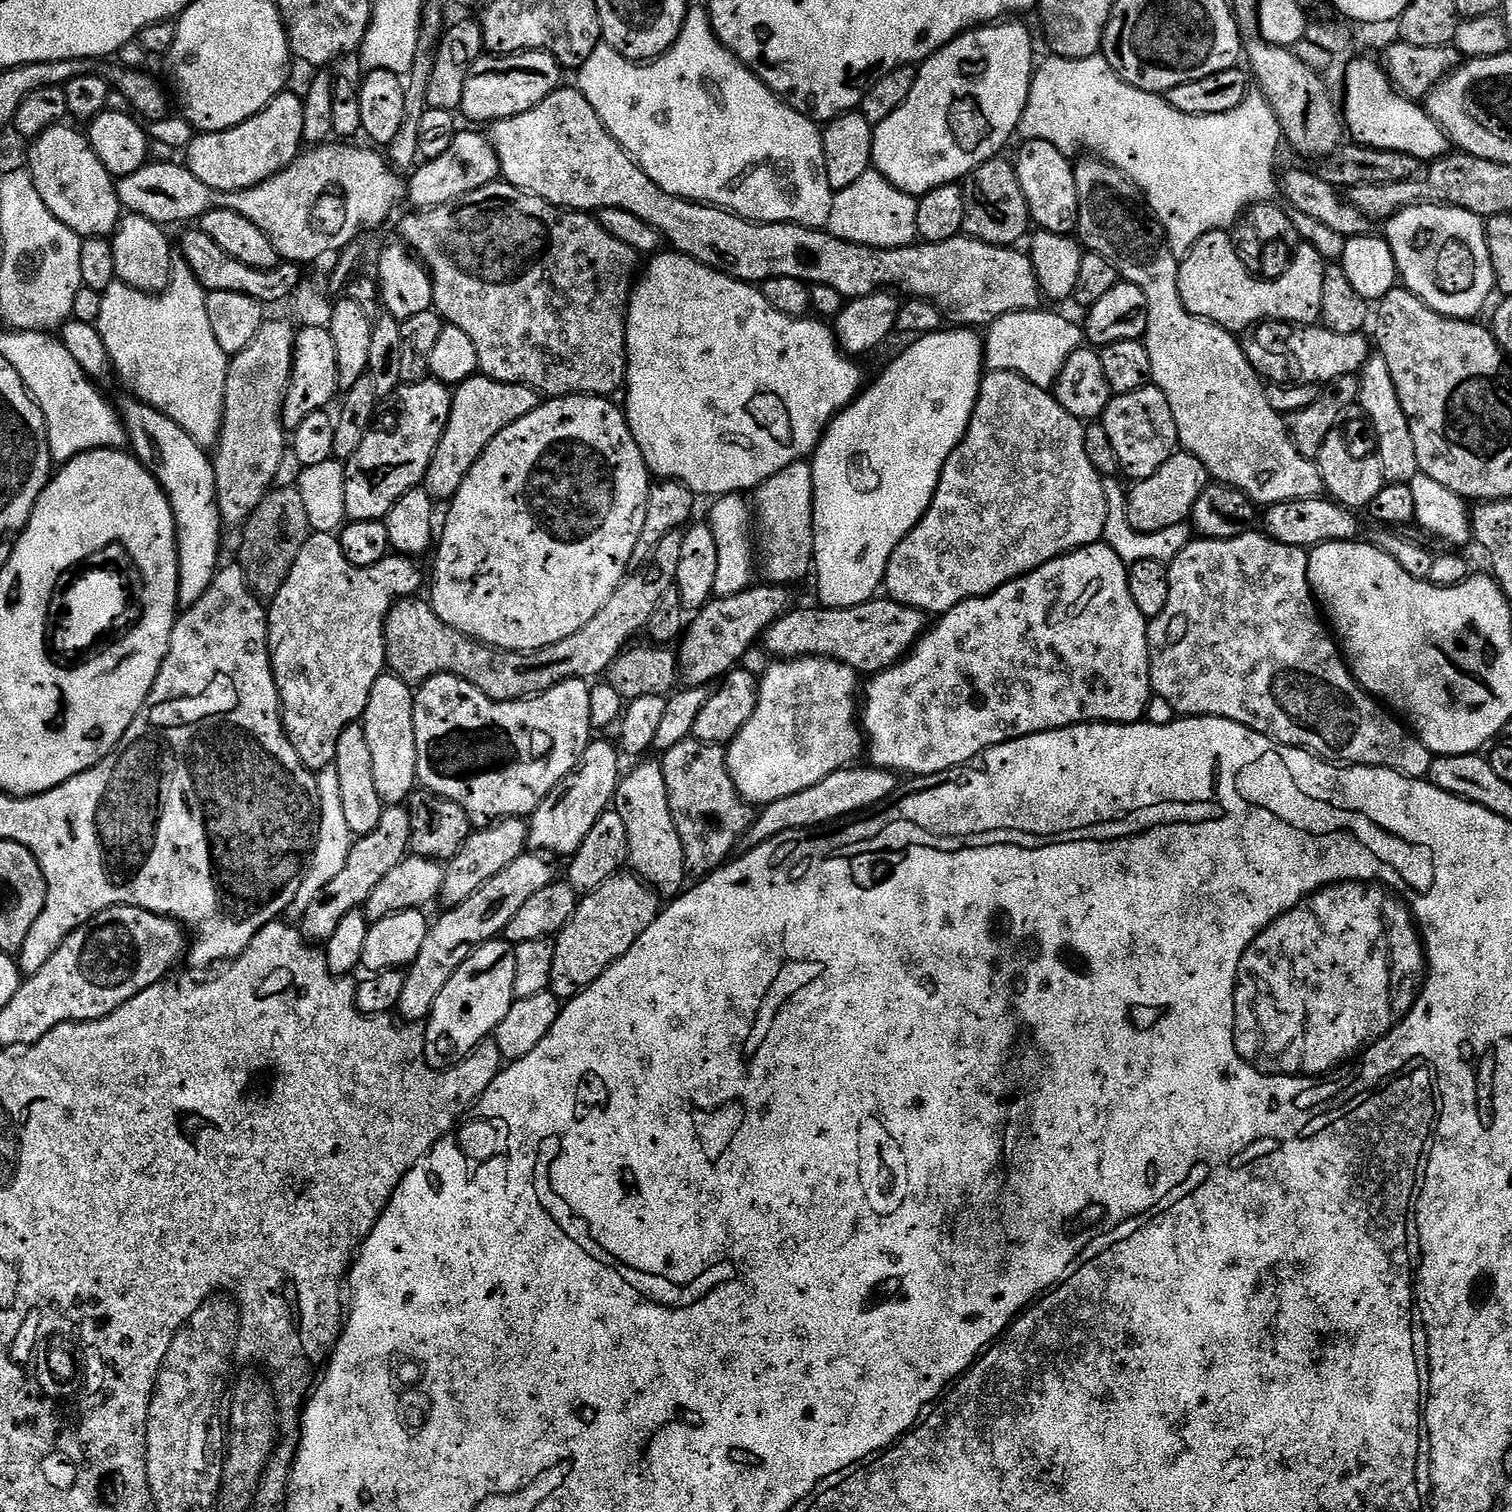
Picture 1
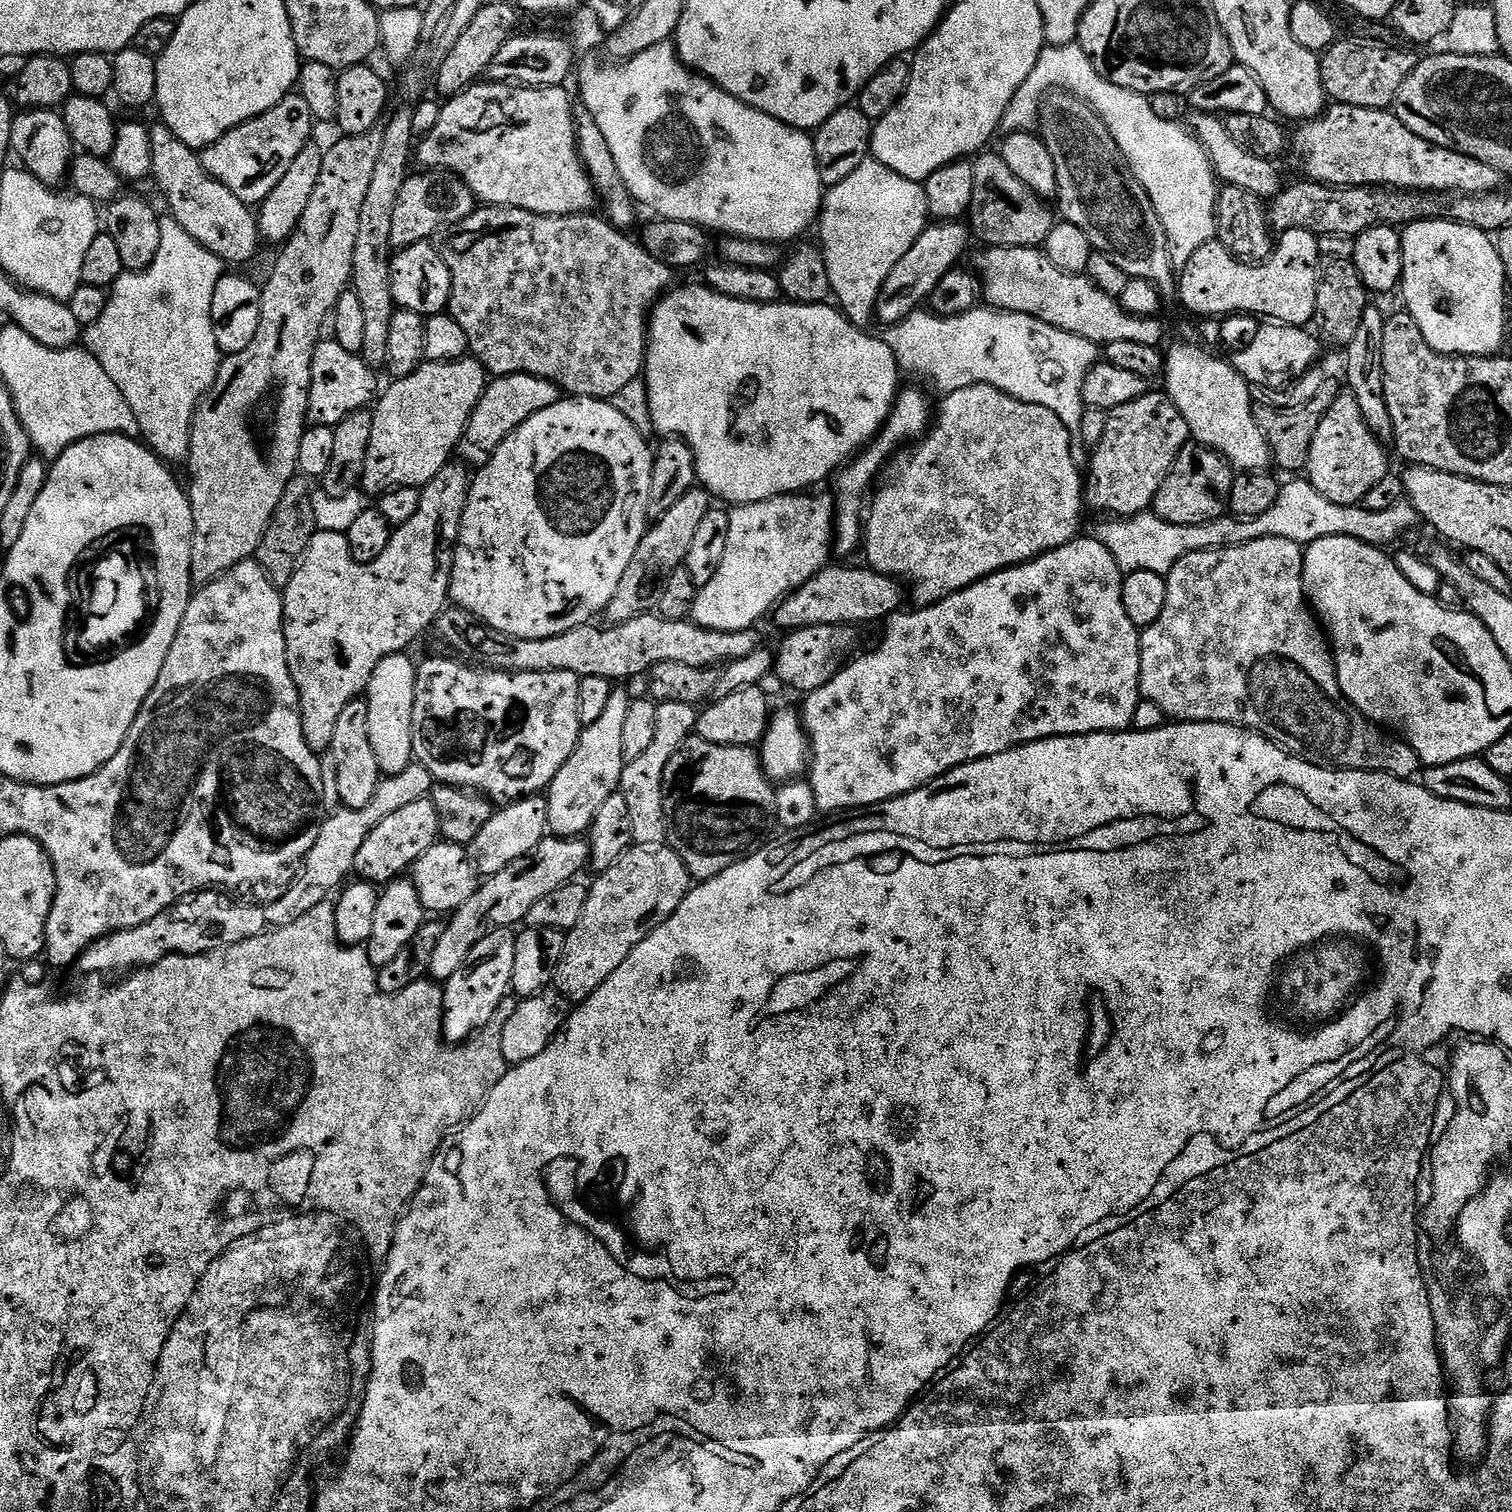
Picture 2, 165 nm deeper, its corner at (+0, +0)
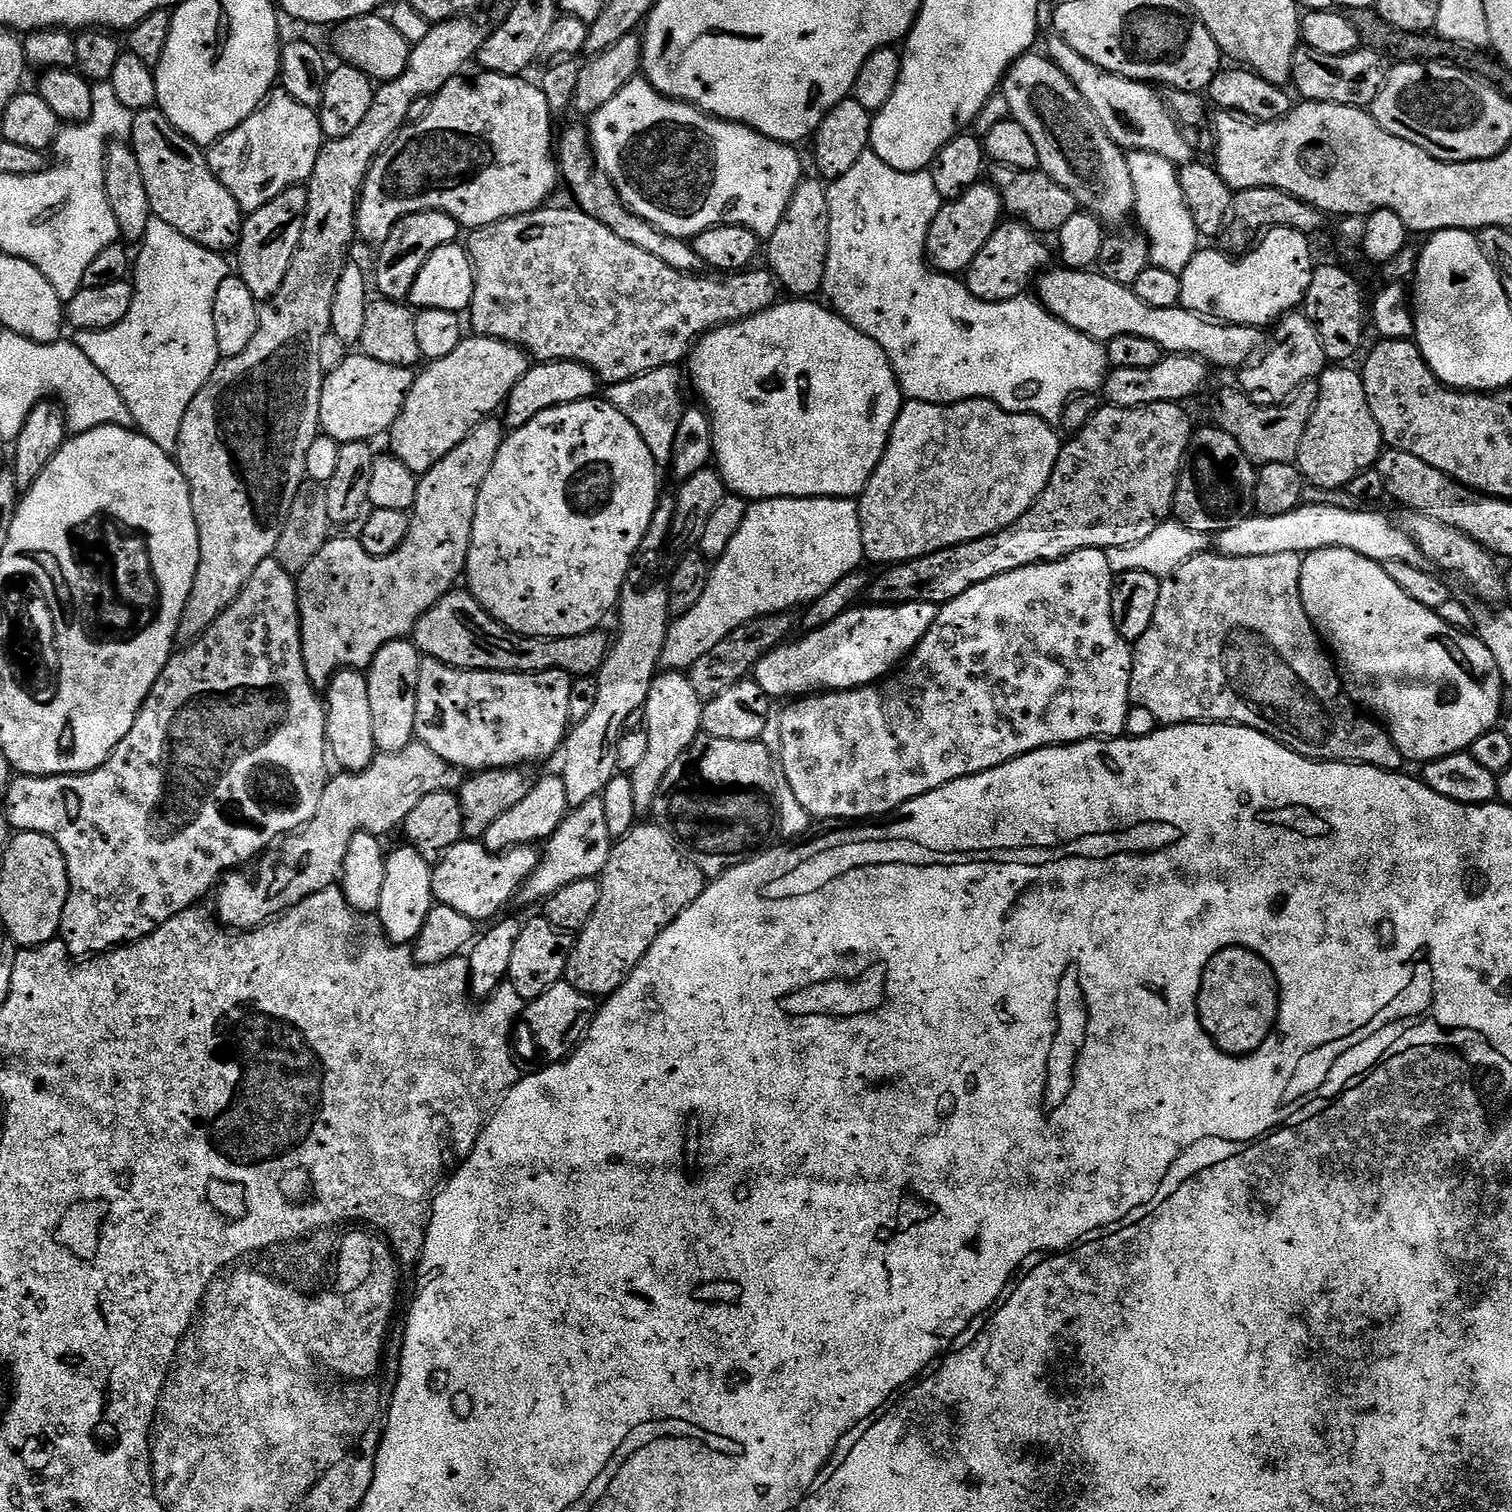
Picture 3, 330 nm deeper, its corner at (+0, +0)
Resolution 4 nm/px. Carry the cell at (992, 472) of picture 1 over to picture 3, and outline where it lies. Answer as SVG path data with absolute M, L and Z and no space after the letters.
M908 400L901 407L898 418L894 422L884 456L878 462L870 482L866 482L863 492L858 497L865 557L869 561L873 560L874 563L880 564L879 566L902 564L906 560L922 558L926 554L934 554L944 548L993 536L1006 530L1011 524L1018 522L1018 518L1022 518L1022 514L1030 511L1036 499L1042 494L1042 490L1046 490L1046 486L1050 482L1050 474L1054 474L1054 466L1058 462L1058 454L1062 447L1062 439L1060 440L1059 435L1061 436L1061 433L1042 417L1021 412L1007 412L989 400L963 400L957 404L931 404L930 402Z

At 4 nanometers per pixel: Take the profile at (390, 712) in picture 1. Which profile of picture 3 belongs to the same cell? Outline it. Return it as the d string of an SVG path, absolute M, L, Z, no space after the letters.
M411 639L395 640L373 658L366 669L370 686L370 710L374 721L374 742L380 752L406 750L416 740L416 699L420 677L420 651Z

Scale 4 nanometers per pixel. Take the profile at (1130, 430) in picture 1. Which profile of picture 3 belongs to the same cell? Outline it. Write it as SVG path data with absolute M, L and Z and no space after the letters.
M1147 404L1141 408L1101 406L1094 414L1094 418L1090 418L1090 422L1086 422L1086 426L1082 426L1082 430L1069 439L1072 441L1069 444L1067 441L1061 447L1058 454L1058 462L1054 466L1054 474L1050 474L1050 482L1046 486L1046 490L1042 490L1042 494L1036 499L1032 509L1026 514L1022 514L1022 518L1018 518L1018 522L1014 522L1009 528L993 536L962 542L958 546L950 546L942 549L940 552L926 554L922 558L914 558L913 560L906 560L902 564L893 564L885 567L881 571L884 573L877 580L875 577L871 581L871 603L876 606L882 604L934 604L939 606L950 602L954 598L958 598L958 594L966 594L966 590L970 590L970 586L978 586L978 582L990 582L990 578L998 578L1002 574L1010 574L1010 570L1022 570L1026 566L1043 564L1049 560L1061 560L1064 556L1069 556L1078 550L1086 550L1087 548L1103 548L1107 550L1134 546L1138 542L1142 542L1142 538L1154 534L1154 530L1158 530L1158 526L1165 524L1173 515L1172 507L1176 497L1176 487L1180 481L1180 470L1184 466L1184 457L1188 455L1188 446L1192 443L1194 431L1194 424L1188 421L1188 416L1182 409L1183 407L1180 404Z

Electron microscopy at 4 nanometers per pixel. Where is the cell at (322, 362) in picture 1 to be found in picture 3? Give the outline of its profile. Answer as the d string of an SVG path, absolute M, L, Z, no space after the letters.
M348 354L334 370L329 371L322 386L320 407L321 433L334 442L372 442L375 436L391 433L398 414L412 389L414 372L411 368L386 366L363 354Z

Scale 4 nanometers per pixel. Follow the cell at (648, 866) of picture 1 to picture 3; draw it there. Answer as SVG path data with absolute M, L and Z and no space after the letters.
M664 670L652 680L650 694L642 709L646 730L650 734L650 746L642 757L642 763L634 766L630 773L636 813L651 813L654 798L658 798L658 790L662 786L662 778L670 774L670 766L674 766L674 762L678 762L678 758L682 758L696 737L701 735L704 705L705 701L698 698L698 690L694 690L691 675Z

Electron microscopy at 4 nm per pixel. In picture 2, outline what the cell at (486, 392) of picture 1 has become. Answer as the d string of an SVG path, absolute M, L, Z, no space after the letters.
M519 372L509 376L495 377L482 394L462 434L458 449L459 459L468 466L486 463L494 454L494 450L498 450L498 446L502 446L504 439L518 426L522 426L526 418L530 418L538 410L546 410L546 406L554 406L561 398L560 387L553 380L547 380L541 376Z

